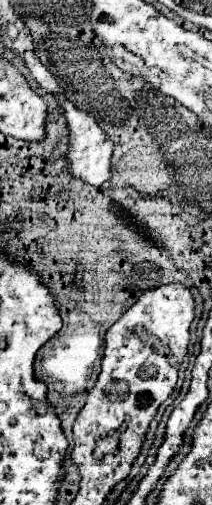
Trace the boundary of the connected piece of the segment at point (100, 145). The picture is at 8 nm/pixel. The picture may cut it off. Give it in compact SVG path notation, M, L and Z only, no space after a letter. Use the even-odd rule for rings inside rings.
M72 101L68 103L60 103L64 107L64 115L68 119L68 129L70 129L70 153L66 157L66 161L70 163L70 173L90 185L100 187L102 183L106 183L112 177L112 153L114 153L114 143L112 139L102 131L102 127L96 123L96 119L92 119L92 115L84 113L82 109L78 109Z

